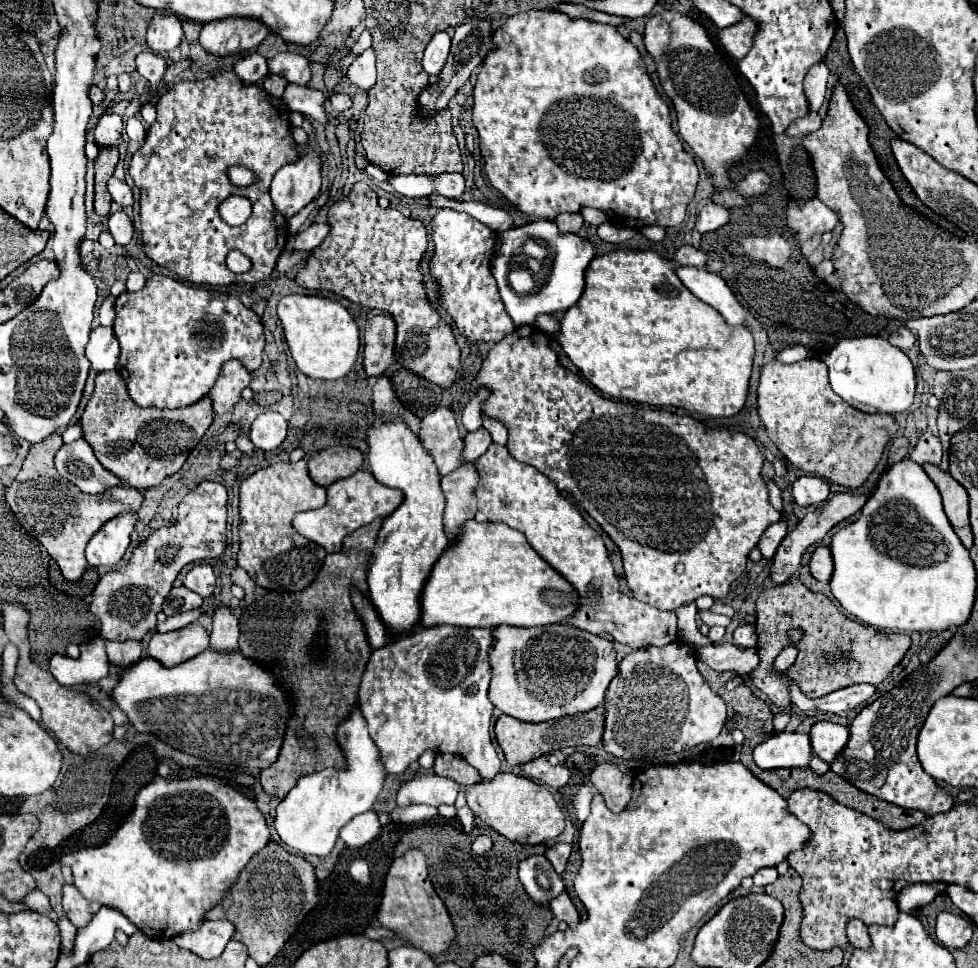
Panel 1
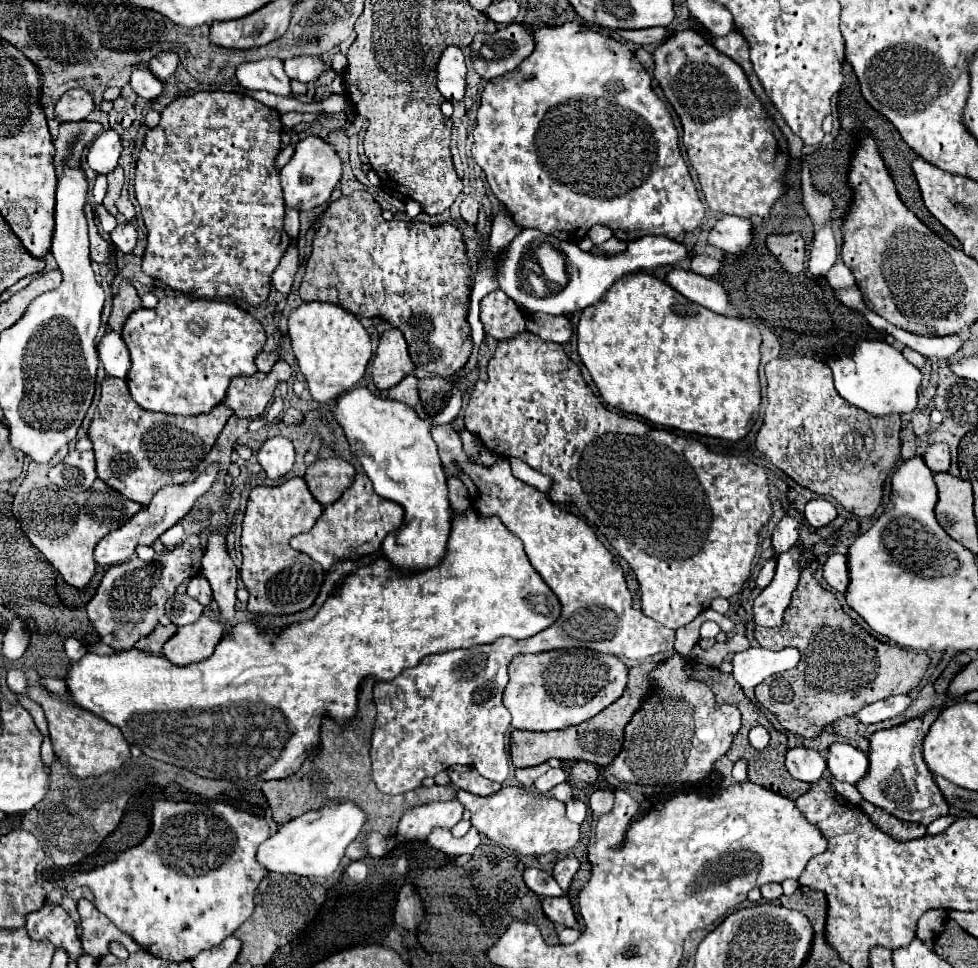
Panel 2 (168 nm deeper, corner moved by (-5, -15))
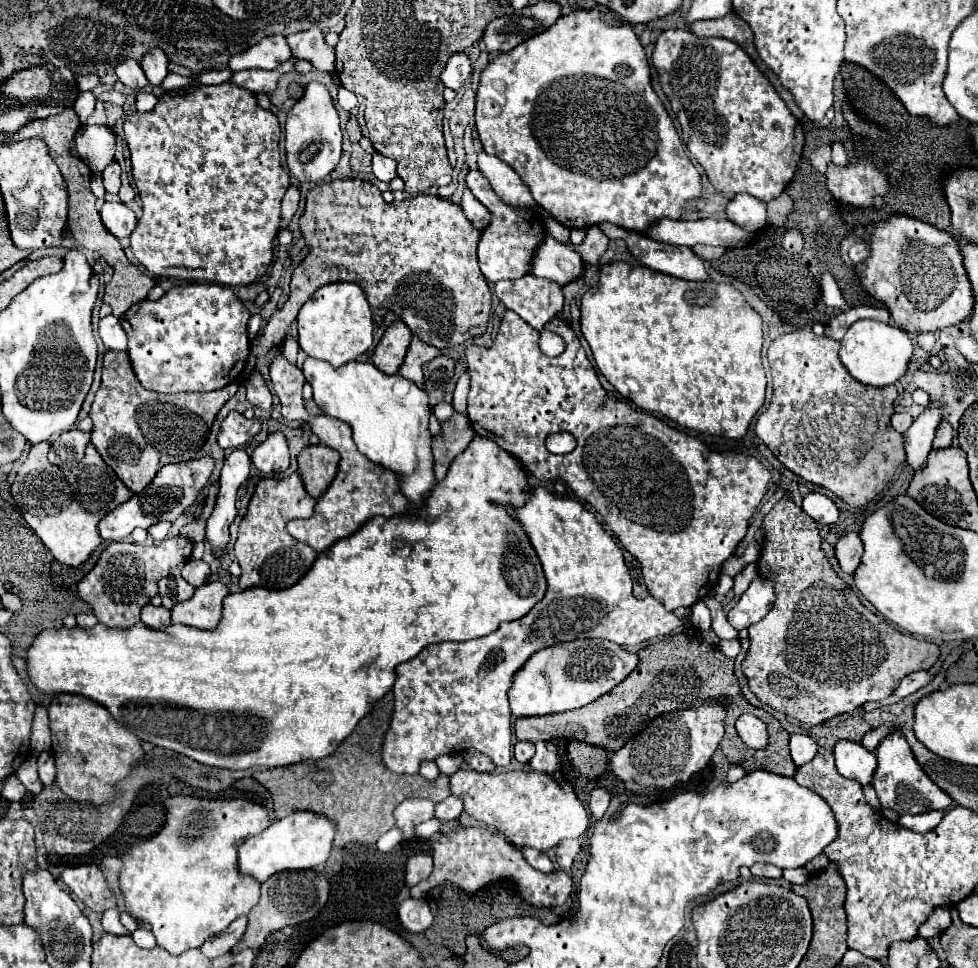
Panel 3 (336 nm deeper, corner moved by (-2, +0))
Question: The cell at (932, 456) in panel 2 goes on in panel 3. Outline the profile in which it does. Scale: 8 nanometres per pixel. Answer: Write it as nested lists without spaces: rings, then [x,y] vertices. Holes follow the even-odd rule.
[[[942,421],[942,423],[938,425],[938,431],[936,431],[934,449],[944,449],[944,447],[950,447],[950,445],[952,445],[952,439],[954,439],[952,425],[950,425],[948,421]]]

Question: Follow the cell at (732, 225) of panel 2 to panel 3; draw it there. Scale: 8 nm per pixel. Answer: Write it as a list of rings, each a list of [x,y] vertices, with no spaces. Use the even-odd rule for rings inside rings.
[[[740,193],[734,199],[730,199],[726,207],[726,217],[740,225],[742,229],[748,231],[762,229],[766,225],[766,203],[746,193]]]

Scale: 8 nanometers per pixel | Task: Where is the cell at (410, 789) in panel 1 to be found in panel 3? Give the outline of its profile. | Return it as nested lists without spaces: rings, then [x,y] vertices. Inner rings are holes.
[[[404,799],[396,809],[394,809],[394,819],[396,827],[402,831],[406,839],[414,835],[414,827],[422,821],[432,819],[434,815],[434,803],[428,799]]]

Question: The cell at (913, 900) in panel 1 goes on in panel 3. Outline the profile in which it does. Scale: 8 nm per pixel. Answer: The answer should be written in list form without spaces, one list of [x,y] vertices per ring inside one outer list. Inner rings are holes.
[[[948,907],[934,909],[934,913],[928,917],[928,921],[920,927],[920,937],[930,941],[930,939],[942,935],[944,929],[948,929],[948,927],[950,927],[950,911],[948,911]]]

